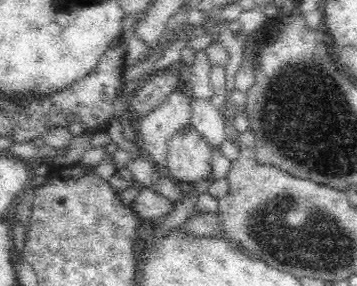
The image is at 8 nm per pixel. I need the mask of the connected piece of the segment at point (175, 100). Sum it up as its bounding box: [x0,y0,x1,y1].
[136,89,190,166]

